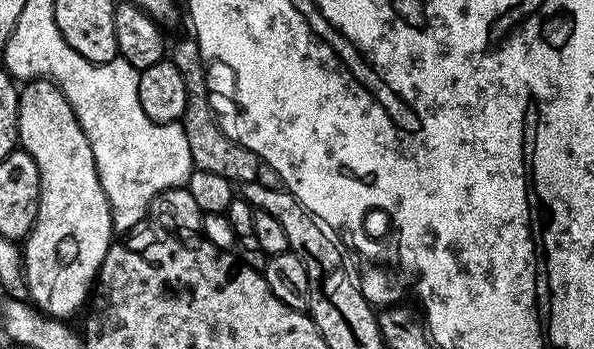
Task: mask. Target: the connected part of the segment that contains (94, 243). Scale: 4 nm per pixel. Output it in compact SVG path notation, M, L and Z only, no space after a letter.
M31 80L21 85L18 94L18 143L21 151L32 154L32 158L38 167L40 174L40 188L38 190L38 213L36 214L36 222L32 226L32 230L27 234L24 243L20 248L20 267L24 273L26 287L28 289L29 299L32 301L34 308L46 313L47 316L57 318L70 318L70 315L77 310L78 307L87 303L88 297L92 292L92 285L95 283L100 266L104 262L104 258L108 254L108 250L112 247L112 238L115 239L114 223L110 217L110 207L108 206L108 198L104 194L104 190L100 186L100 178L96 170L96 162L92 154L92 146L88 142L88 138L84 134L84 130L80 126L80 122L76 118L76 114L72 110L72 106L68 102L68 98L64 98L64 94L59 88L53 84L51 80Z

